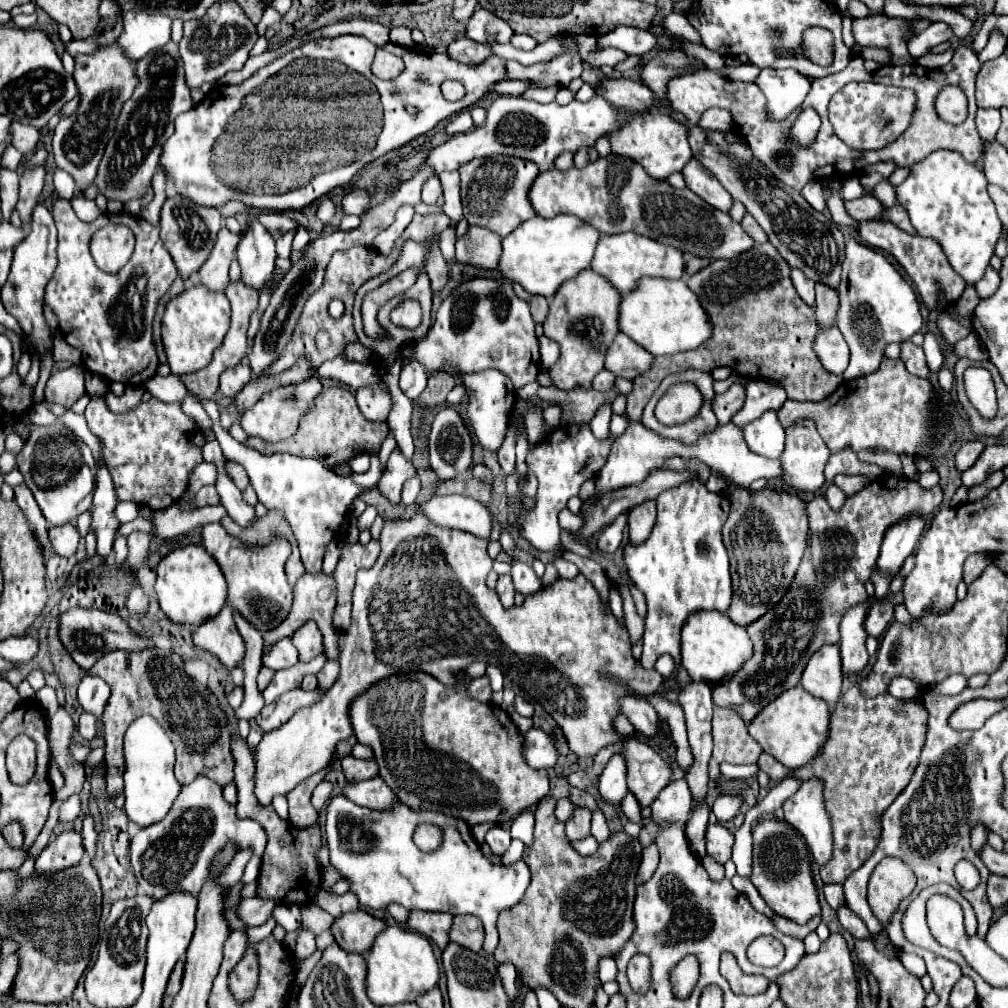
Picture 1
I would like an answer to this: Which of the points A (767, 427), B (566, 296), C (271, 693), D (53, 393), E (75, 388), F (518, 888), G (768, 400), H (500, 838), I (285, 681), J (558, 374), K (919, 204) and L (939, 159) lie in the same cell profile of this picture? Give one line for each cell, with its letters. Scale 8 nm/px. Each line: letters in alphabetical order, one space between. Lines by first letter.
A
B J
C I
D E
F
G
H
K L

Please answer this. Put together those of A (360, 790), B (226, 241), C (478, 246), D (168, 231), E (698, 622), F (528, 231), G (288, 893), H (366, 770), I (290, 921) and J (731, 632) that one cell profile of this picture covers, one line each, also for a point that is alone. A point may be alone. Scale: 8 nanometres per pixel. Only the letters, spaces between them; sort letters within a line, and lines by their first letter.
A
B
C
D
E J
F
G
H
I

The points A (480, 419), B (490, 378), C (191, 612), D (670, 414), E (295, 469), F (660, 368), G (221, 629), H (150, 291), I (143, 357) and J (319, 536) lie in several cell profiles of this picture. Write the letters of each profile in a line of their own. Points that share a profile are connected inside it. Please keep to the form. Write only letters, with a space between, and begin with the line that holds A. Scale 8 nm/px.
A B
C
D
E J
F
G
H I

